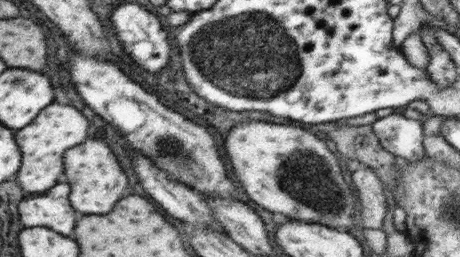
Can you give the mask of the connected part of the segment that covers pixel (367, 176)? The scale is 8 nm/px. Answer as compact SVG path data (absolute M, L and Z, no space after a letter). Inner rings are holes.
M362 166L352 173L351 181L359 190L359 223L360 228L383 228L383 218L387 212L387 200L378 174L371 167Z

